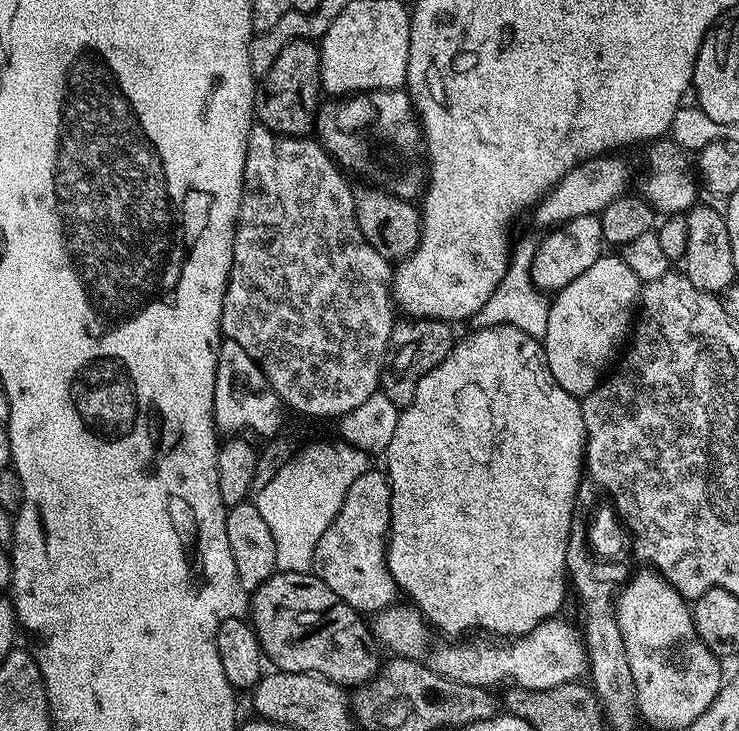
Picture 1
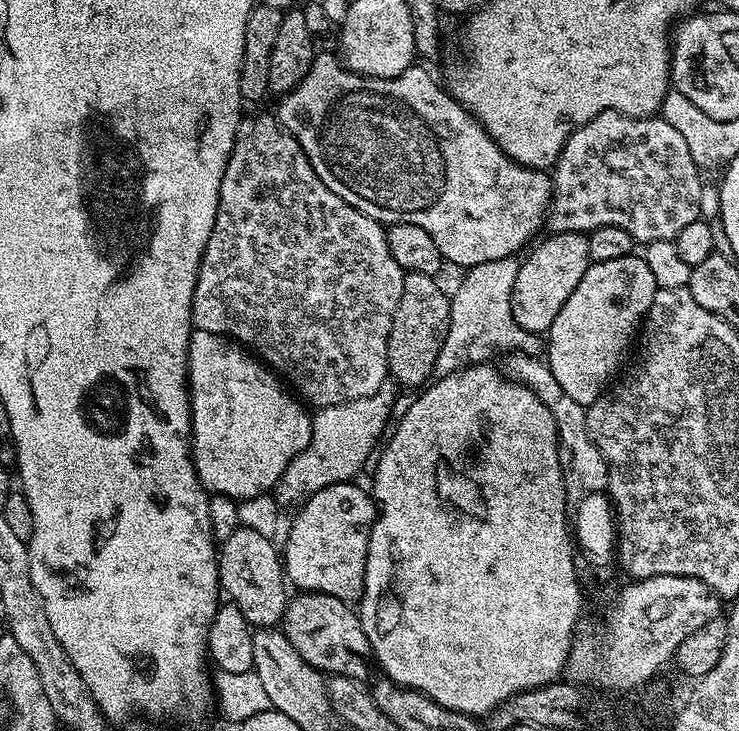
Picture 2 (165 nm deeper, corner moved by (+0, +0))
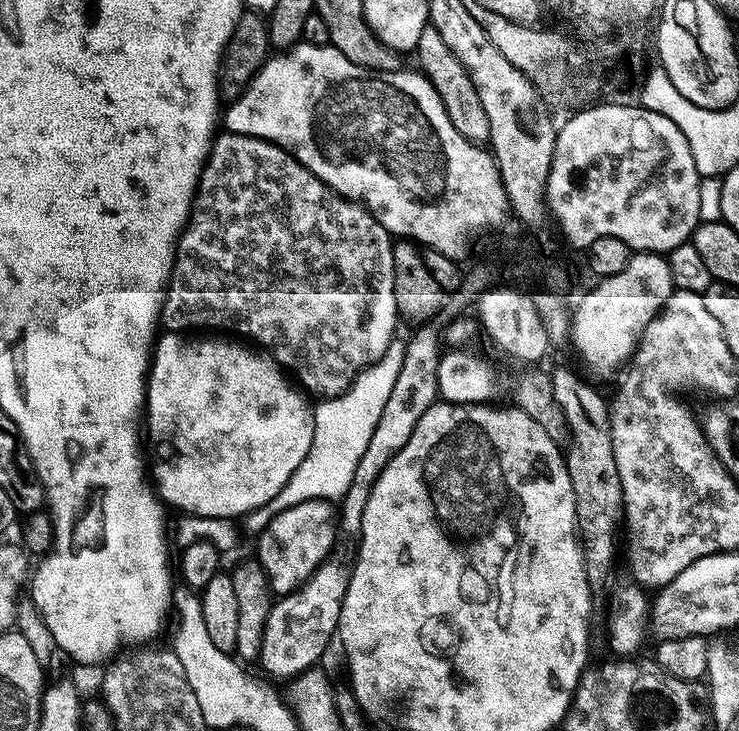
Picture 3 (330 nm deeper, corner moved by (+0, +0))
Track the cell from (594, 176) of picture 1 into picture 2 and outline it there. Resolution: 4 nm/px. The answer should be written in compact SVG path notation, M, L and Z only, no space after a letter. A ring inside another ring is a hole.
M321 51L313 60L306 78L294 90L283 93L279 97L280 105L274 109L274 115L279 120L280 125L296 139L302 146L306 158L310 158L310 166L314 166L314 174L338 194L354 210L374 218L382 225L390 224L409 224L418 226L434 238L434 246L438 246L441 257L452 264L457 264L460 270L467 270L478 266L482 262L494 262L498 258L516 256L519 248L535 234L536 231L543 229L546 224L546 217L549 215L549 208L552 202L552 177L547 171L539 168L527 168L518 162L514 162L505 154L490 137L488 131L481 126L480 121L463 108L452 96L451 92L436 85L436 80L424 68L413 66L398 74L394 78L374 78L373 76L360 76L356 72L344 67L343 63L335 55Z

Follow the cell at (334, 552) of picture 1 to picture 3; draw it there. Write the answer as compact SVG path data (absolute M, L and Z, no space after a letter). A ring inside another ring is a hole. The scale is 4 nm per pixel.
M311 500L294 506L290 510L282 510L282 514L278 514L272 519L270 526L266 526L258 533L257 540L260 541L256 544L257 557L255 556L255 559L258 561L260 569L268 576L269 589L276 594L287 594L299 588L316 567L329 559L334 548L332 543L335 542L336 536L338 537L338 520L334 515L333 505L327 501Z

